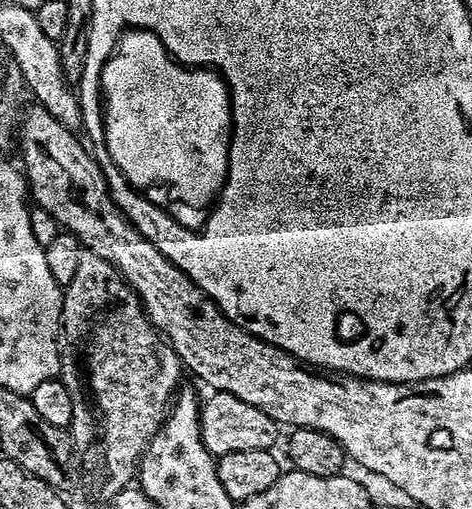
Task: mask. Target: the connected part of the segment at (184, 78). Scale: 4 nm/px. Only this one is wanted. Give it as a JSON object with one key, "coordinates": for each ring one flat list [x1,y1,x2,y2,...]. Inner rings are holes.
{"coordinates":[[129,28,121,34,116,49,104,58,102,92,110,160,118,164,134,189,147,194,178,224,199,230,218,195,208,194,212,186,192,190,196,186,192,178,184,182,184,162,192,162,192,154,184,158,184,146,192,150,192,142,188,142,192,130,196,130,192,122,200,122,200,130,204,130,204,118,208,118,208,106,216,102,216,82,221,77,211,68,196,68,196,82,192,82,192,69,169,56,156,34],[188,102,192,102,192,110,188,110],[188,114,192,114,192,122,188,122]]}

